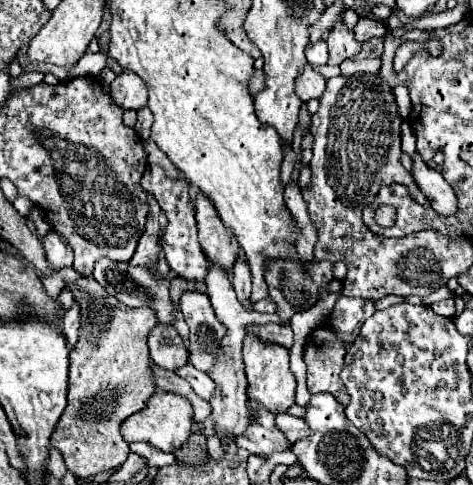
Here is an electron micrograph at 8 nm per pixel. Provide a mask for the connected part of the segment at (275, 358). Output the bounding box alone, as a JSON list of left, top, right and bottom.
[243,333,295,413]

